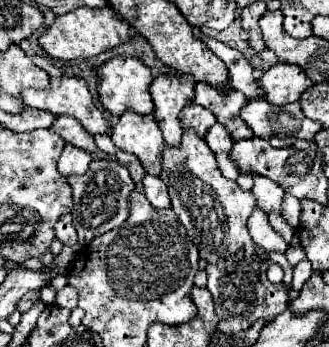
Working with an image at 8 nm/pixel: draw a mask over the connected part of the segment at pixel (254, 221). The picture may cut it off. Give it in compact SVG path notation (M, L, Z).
M255 208L253 216L249 218L249 234L257 246L261 246L265 252L281 252L285 254L287 242L271 228L271 224L265 218L265 212Z

